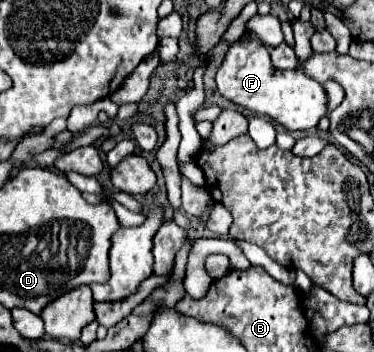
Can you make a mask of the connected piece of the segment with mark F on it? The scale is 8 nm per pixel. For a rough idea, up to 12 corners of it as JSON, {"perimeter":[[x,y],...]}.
{"perimeter":[[257,39],[235,41],[219,93],[287,131],[327,113],[323,85],[279,71]]}

